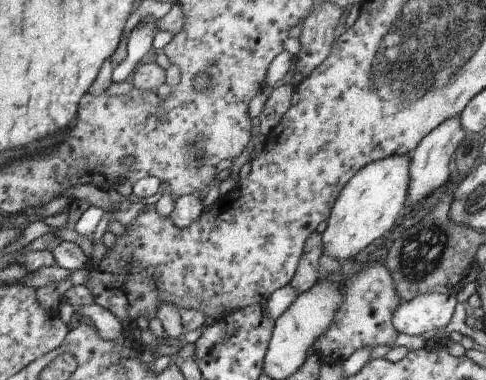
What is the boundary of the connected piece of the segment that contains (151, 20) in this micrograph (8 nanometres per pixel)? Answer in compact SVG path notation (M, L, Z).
M146 16L129 33L125 46L125 59L119 65L112 67L110 76L112 82L127 80L126 78L139 64L139 60L143 58L143 54L147 54L152 47L154 34L157 32L154 25L157 21L153 16Z

